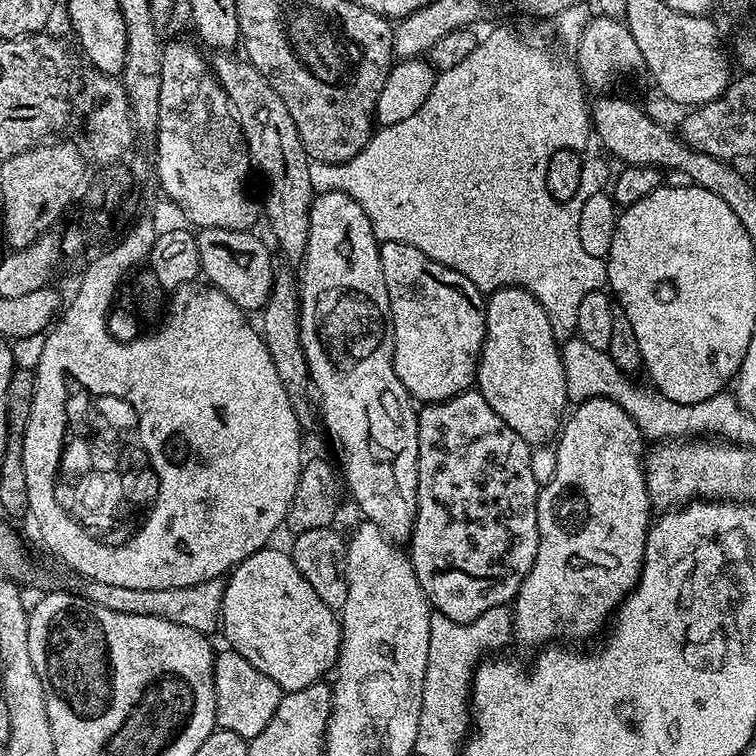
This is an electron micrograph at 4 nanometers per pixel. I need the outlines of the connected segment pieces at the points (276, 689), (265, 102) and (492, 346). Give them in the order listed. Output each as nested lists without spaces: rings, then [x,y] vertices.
[[[225,647],[223,651],[217,651],[212,662],[216,691],[216,726],[222,730],[230,730],[249,741],[262,734],[270,718],[274,718],[282,689],[278,682],[266,678],[262,670],[254,670],[254,666],[250,666],[250,662],[246,662],[246,658],[242,658],[242,654],[238,654],[233,648]]]
[[[220,54],[212,62],[212,72],[227,96],[229,116],[243,134],[251,167],[264,176],[268,190],[264,196],[262,214],[276,240],[274,276],[292,285],[296,280],[296,267],[303,261],[306,238],[309,236],[309,207],[314,195],[310,186],[310,161],[305,154],[297,127],[282,98],[274,93],[252,64],[245,59]]]
[[[500,288],[487,297],[484,304],[484,345],[480,351],[475,383],[482,398],[490,402],[490,410],[494,410],[494,414],[498,414],[506,426],[510,426],[527,444],[533,446],[539,446],[543,440],[551,441],[559,433],[562,417],[570,404],[560,349],[561,345],[554,338],[546,312],[526,289]]]

